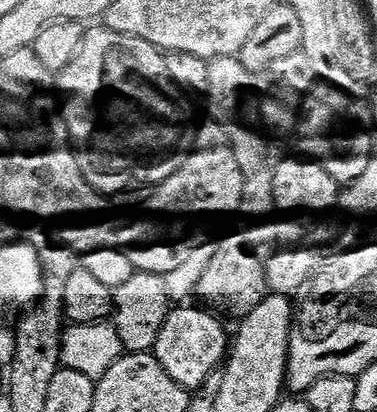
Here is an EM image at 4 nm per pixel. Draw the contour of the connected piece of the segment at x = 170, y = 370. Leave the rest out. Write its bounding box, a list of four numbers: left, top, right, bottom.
[154,307,230,391]

